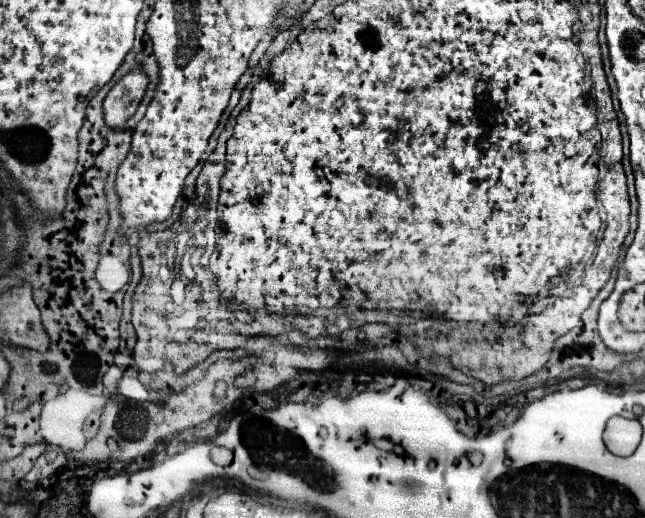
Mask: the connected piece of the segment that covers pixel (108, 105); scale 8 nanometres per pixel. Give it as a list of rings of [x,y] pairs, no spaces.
[[[134,70],[132,74],[126,74],[104,98],[104,122],[112,128],[124,126],[124,122],[128,122],[136,112],[146,86],[148,78],[144,72]]]

